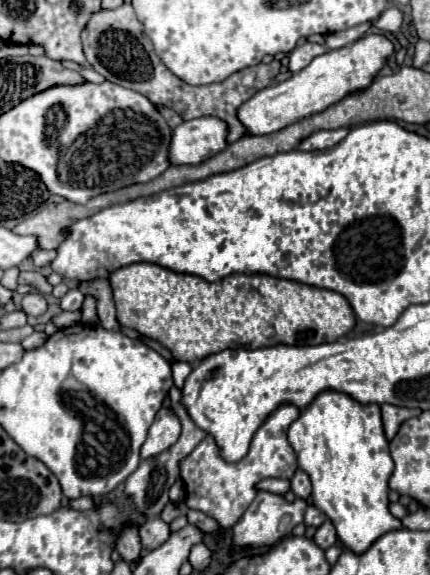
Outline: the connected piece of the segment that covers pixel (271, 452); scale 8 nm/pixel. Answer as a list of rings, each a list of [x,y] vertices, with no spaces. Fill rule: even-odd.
[[[293,403],[279,405],[265,423],[257,429],[247,455],[237,461],[229,463],[221,457],[221,447],[215,443],[211,435],[207,435],[195,451],[181,463],[181,477],[187,491],[187,505],[191,509],[199,509],[213,517],[221,527],[233,527],[243,511],[249,507],[249,503],[255,499],[255,483],[267,477],[279,477],[279,479],[291,479],[291,475],[297,469],[297,457],[293,447],[287,439],[289,425],[299,417],[299,407]]]

